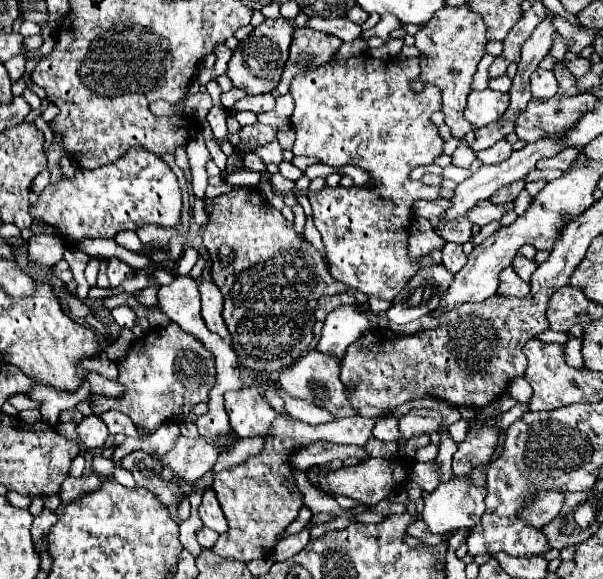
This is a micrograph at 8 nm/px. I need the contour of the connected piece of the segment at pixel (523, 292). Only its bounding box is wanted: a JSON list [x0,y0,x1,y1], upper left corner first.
[497,268,529,298]

